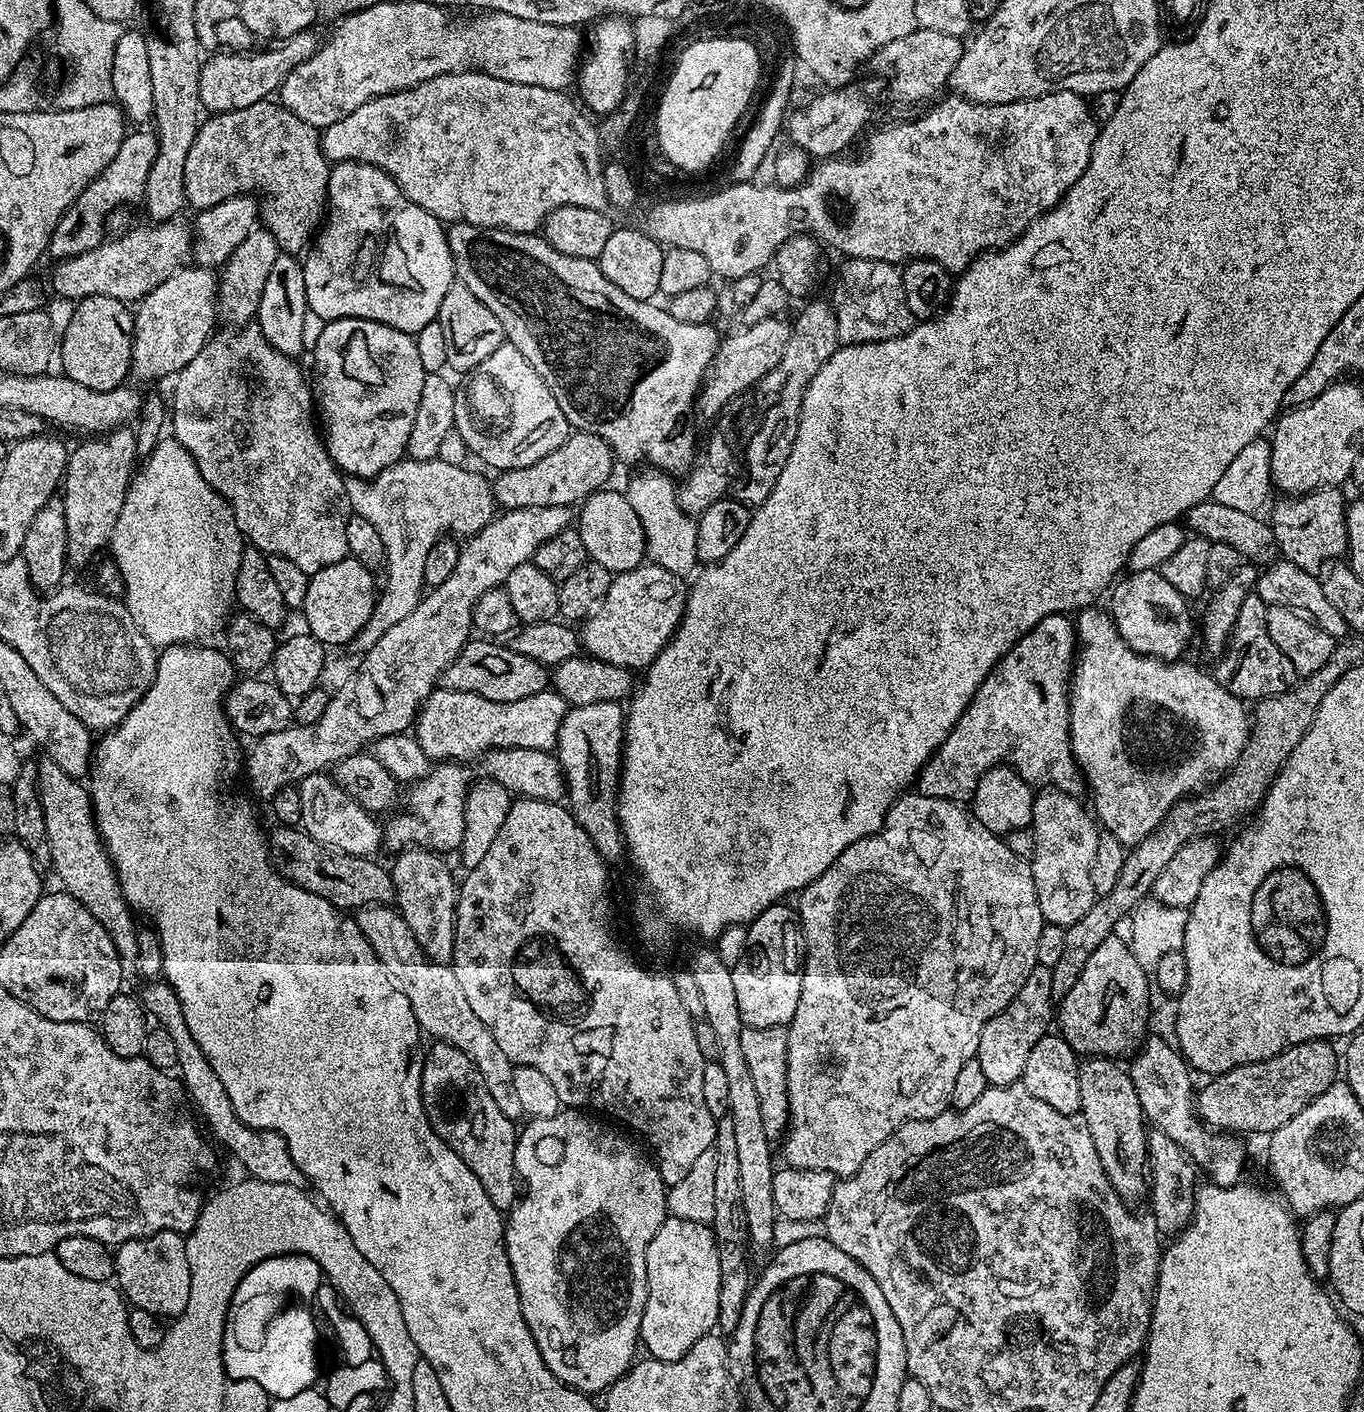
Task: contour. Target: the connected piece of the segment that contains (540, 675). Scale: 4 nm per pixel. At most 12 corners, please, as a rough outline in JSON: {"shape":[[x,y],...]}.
{"shape":[[472,638],[443,687],[490,702],[545,691],[547,667],[507,643]]}

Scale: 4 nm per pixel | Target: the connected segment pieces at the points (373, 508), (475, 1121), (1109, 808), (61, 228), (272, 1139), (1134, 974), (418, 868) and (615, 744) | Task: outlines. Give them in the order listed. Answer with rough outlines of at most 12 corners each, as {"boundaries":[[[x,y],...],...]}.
{"boundaries":[[[438,458],[348,476],[382,534],[386,590],[354,641],[414,614],[430,546],[498,505],[489,477]],[[427,1049],[432,1129],[474,1170],[496,1209],[518,1203],[517,1125],[478,1066]],[[1080,609],[1072,753],[1135,846],[1232,771],[1250,708]],[[155,131],[118,154],[62,214],[48,243],[61,261],[106,239],[108,212],[143,197]],[[165,980],[140,993],[213,1134],[251,1179],[304,1188],[280,1133],[238,1118]],[[1106,938],[1059,1001],[1085,1057],[1127,1057],[1149,1031],[1149,973]],[[443,855],[390,864],[400,917],[429,960],[451,964],[458,880]],[[569,707],[554,754],[567,807],[608,862],[626,708]]]}

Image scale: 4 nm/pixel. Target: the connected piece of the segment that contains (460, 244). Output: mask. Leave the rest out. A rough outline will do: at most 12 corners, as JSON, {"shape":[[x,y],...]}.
{"shape":[[453,224],[459,283],[577,432],[687,473],[721,351],[543,235]]}

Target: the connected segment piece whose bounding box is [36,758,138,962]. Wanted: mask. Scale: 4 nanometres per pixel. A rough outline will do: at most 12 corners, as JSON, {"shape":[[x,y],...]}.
{"shape":[[36,764],[52,870],[135,961],[137,931],[92,798]]}

